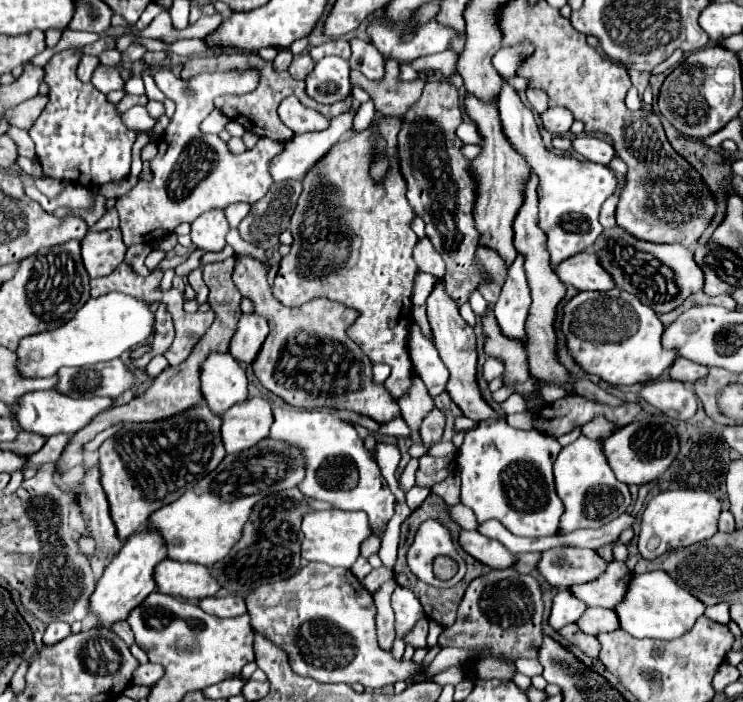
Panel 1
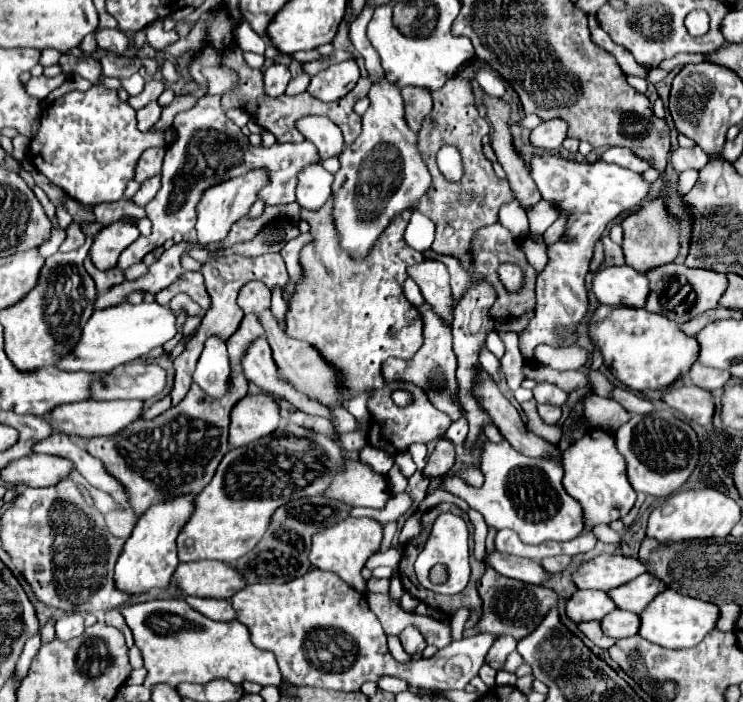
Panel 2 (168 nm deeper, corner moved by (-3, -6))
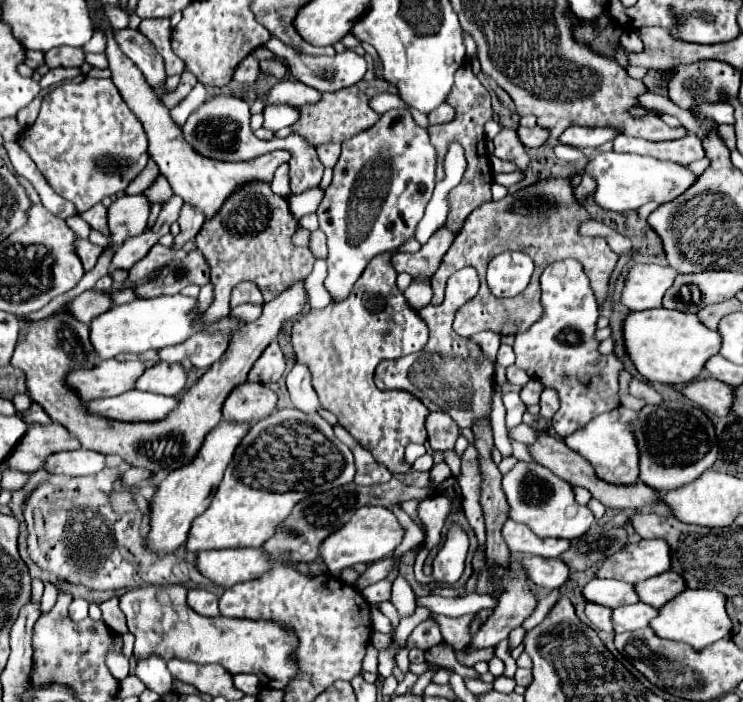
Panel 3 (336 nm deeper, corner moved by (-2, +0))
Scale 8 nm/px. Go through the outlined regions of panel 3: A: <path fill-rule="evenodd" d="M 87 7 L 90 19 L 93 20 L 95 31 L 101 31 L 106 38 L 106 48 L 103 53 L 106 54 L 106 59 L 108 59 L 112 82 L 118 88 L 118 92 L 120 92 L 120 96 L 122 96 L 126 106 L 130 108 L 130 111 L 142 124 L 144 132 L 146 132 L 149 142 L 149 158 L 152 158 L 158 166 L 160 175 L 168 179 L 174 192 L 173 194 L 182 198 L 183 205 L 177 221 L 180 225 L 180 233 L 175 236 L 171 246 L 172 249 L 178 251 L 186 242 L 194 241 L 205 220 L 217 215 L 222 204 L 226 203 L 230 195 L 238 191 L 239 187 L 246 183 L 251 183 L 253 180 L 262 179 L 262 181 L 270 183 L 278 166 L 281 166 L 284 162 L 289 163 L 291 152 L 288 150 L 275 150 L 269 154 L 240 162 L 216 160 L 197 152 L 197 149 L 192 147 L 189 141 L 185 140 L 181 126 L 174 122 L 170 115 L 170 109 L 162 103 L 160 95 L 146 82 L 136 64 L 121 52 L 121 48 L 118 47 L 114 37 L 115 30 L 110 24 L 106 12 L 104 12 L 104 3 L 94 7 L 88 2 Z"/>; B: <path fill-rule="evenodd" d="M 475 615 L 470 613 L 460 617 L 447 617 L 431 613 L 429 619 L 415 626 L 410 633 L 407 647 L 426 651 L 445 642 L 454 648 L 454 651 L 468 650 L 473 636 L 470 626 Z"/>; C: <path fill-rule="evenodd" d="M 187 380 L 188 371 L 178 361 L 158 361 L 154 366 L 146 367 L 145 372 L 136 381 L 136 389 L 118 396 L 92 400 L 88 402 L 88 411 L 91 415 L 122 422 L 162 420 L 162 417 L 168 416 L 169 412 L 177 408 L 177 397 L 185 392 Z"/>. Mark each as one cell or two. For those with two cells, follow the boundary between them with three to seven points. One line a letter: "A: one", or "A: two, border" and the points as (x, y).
A: two, border (183, 203), (191, 203), (206, 218)
B: two, border (429, 619), (432, 618), (438, 624), (443, 641)
C: two, border (136, 389), (156, 393), (176, 397)

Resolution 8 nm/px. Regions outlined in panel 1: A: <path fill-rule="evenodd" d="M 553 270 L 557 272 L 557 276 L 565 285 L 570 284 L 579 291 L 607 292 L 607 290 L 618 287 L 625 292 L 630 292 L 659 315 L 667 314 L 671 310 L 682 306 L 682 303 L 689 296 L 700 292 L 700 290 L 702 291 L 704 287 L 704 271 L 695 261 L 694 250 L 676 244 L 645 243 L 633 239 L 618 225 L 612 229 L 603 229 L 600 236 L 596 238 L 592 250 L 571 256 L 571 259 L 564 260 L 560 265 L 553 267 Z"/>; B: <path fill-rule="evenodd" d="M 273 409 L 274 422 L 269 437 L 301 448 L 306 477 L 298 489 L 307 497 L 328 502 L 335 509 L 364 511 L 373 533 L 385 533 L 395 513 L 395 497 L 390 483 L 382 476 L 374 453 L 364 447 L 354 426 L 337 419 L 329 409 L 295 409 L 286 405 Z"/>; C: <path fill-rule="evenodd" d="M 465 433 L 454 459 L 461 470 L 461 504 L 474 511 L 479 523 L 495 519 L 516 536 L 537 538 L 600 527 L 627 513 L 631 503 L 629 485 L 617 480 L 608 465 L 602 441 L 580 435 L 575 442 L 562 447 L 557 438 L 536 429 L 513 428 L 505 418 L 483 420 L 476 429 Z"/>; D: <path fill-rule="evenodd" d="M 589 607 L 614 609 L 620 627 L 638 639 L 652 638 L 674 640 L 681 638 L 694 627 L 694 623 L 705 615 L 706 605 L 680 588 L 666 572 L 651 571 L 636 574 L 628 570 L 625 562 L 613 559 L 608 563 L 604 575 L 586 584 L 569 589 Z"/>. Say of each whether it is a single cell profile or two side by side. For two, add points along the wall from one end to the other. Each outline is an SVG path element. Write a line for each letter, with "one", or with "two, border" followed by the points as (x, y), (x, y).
A: two, border (591, 250), (597, 255), (599, 262), (611, 275), (617, 286)
B: one
C: two, border (562, 447), (552, 464), (555, 491), (564, 506), (564, 511), (559, 518), (558, 532)
D: two, border (632, 572), (623, 597), (612, 608)

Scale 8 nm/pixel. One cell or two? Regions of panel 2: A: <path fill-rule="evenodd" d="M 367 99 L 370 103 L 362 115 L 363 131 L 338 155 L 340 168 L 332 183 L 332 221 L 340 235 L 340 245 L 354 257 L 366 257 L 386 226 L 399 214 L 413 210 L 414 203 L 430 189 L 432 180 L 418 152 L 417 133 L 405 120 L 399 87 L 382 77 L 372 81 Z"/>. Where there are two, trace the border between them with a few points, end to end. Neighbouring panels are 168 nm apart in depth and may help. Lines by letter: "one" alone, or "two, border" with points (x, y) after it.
A: one

